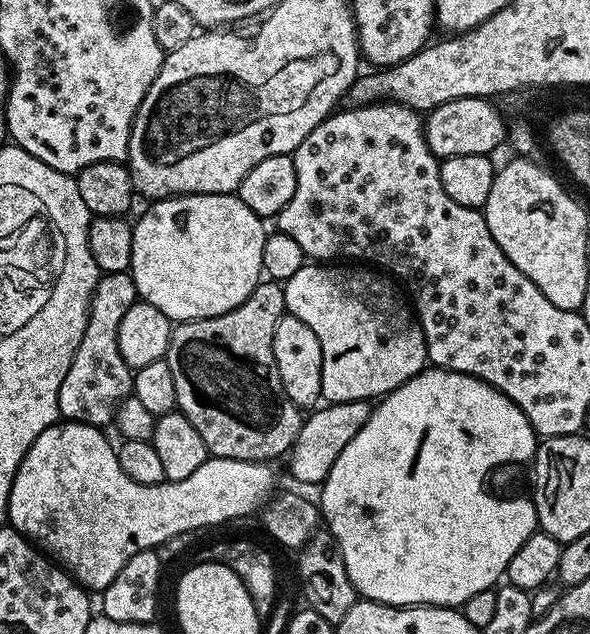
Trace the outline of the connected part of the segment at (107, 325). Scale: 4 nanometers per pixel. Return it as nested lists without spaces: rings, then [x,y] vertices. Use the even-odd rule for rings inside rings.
[[[129,271],[99,274],[84,337],[80,337],[76,357],[72,357],[64,385],[60,385],[58,414],[63,420],[105,428],[106,423],[115,422],[118,406],[132,395],[132,368],[126,364],[124,357],[120,357],[118,338],[120,321],[124,321],[124,313],[132,309],[137,299],[138,290]]]

